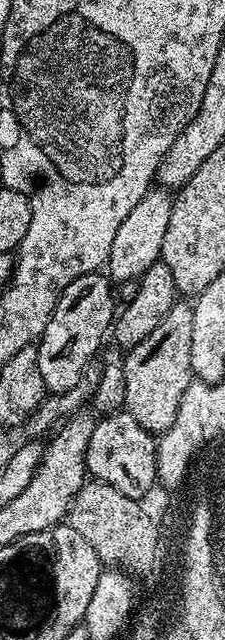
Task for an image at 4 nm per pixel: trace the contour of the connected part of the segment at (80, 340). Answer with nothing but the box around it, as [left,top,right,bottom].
[36,271,116,394]

